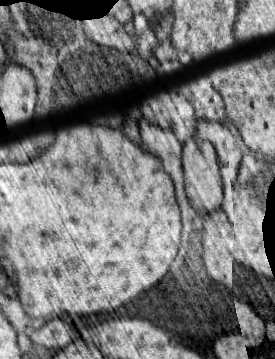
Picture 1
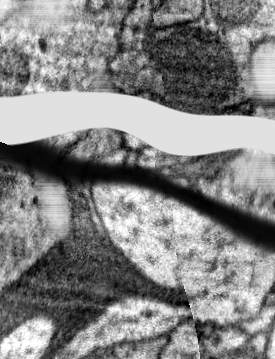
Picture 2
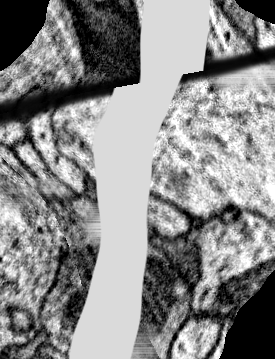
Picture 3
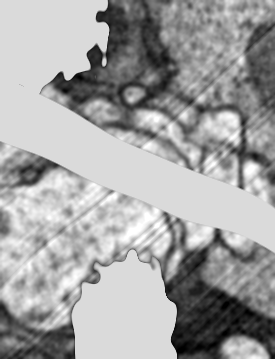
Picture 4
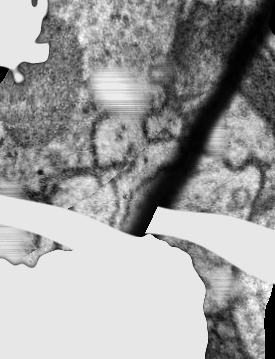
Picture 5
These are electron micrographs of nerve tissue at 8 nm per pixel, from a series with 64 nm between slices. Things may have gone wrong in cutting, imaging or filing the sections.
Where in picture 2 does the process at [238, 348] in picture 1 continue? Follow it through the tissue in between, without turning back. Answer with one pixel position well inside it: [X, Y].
[26, 346]

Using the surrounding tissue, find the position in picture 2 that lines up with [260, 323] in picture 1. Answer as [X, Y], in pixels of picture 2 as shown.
[3, 344]

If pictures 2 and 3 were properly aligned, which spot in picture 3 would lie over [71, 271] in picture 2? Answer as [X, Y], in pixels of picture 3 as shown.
[105, 43]

